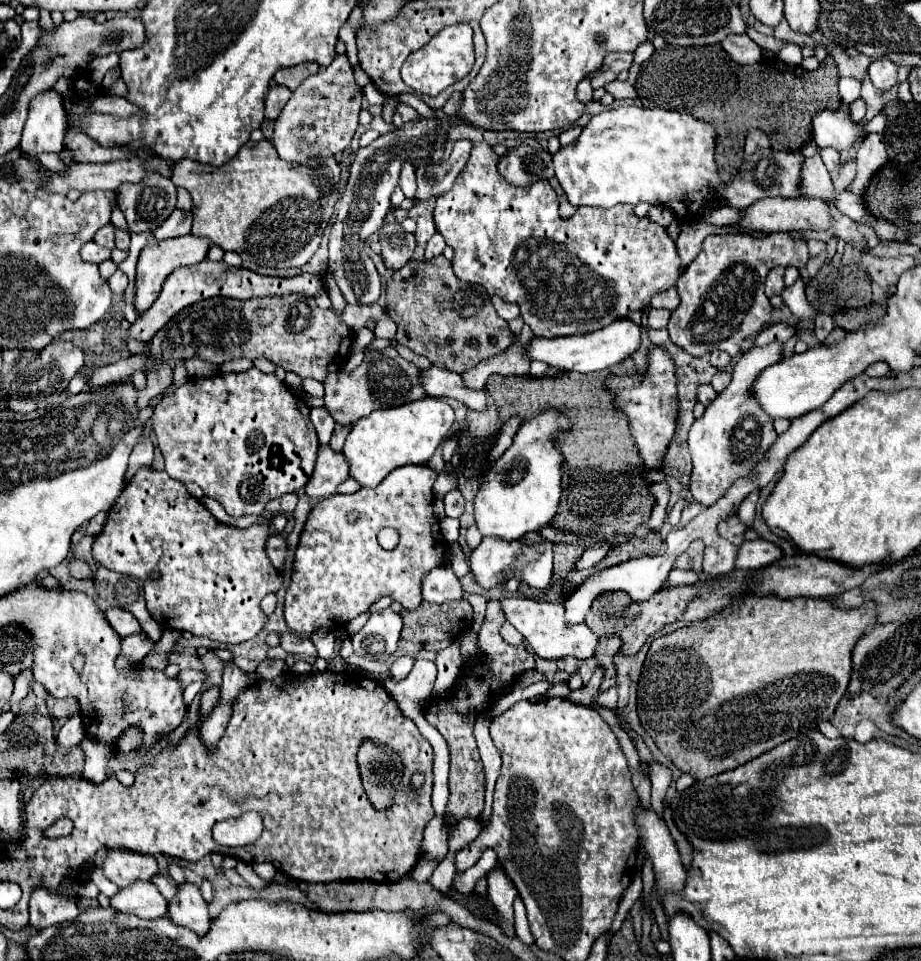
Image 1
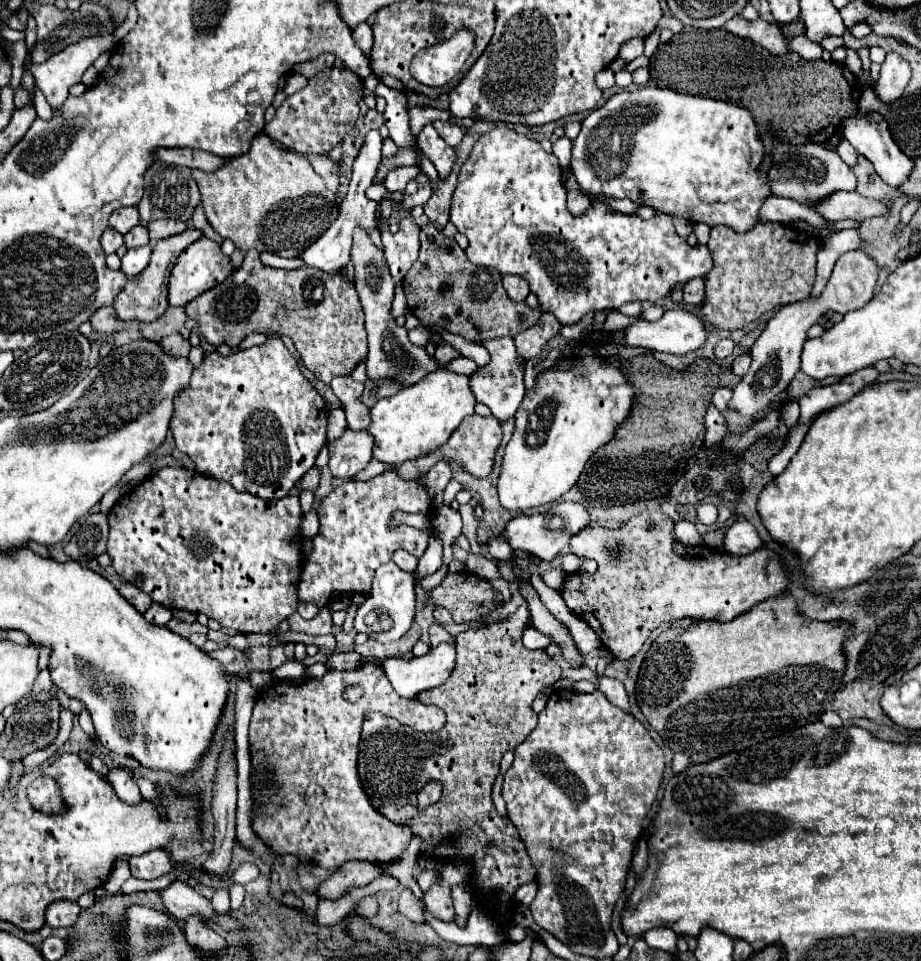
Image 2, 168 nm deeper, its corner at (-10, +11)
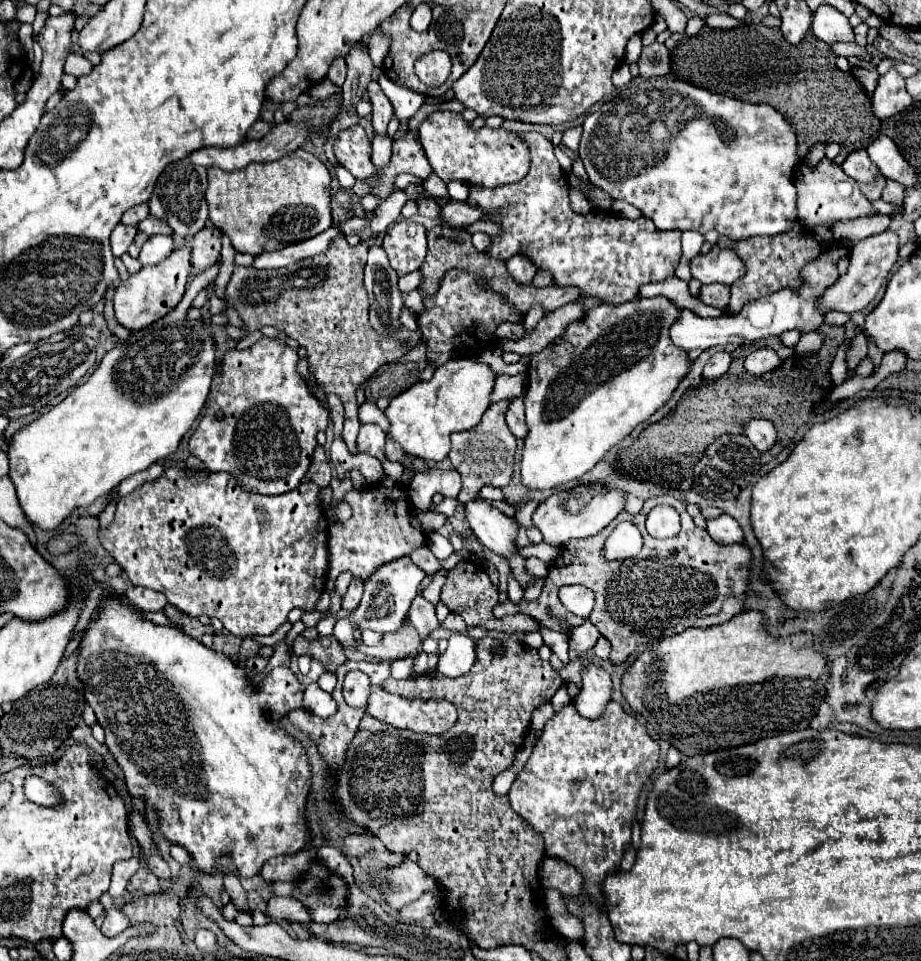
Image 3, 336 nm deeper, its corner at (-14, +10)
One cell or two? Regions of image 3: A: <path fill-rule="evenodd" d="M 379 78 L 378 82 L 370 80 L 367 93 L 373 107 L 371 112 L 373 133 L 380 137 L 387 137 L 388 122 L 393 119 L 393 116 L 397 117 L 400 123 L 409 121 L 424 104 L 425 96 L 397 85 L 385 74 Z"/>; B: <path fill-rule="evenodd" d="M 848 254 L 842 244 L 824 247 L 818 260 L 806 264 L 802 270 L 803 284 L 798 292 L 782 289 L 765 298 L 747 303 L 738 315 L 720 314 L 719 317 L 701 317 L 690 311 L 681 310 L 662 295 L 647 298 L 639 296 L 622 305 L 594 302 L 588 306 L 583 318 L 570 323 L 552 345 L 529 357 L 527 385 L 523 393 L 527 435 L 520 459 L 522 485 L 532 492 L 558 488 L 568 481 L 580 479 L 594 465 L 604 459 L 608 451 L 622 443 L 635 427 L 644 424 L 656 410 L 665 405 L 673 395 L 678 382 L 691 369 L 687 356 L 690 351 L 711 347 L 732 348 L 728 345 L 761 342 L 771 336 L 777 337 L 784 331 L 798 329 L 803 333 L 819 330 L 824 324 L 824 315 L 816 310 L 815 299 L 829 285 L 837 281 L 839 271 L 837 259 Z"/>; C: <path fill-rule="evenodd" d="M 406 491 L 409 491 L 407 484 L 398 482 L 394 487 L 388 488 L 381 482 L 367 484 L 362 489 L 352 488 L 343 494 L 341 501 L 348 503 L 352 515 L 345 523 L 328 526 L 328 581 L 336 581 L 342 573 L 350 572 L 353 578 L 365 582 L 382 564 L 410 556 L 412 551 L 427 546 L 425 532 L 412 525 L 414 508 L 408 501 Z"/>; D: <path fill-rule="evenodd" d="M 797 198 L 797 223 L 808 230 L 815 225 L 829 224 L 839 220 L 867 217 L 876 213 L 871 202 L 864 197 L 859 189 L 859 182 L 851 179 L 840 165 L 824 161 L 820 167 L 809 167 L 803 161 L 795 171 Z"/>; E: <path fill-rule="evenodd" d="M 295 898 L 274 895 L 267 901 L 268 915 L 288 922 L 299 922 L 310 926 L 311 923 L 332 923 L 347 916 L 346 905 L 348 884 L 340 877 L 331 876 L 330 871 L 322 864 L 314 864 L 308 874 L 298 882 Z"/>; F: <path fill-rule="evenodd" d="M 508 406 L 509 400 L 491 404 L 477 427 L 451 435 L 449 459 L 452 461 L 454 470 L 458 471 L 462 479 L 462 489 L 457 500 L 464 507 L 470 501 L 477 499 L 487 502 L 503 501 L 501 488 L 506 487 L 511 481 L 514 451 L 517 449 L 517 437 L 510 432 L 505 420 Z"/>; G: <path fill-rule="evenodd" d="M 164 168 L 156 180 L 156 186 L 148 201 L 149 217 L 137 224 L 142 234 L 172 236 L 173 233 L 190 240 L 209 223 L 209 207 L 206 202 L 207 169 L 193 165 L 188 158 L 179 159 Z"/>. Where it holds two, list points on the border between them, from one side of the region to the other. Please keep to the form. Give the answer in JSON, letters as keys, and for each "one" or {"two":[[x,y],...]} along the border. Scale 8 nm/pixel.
{"A":{"two":[[378,82],[381,91],[389,101],[394,115]]},"B":{"two":[[681,310],[668,328],[668,336],[676,346],[687,353]]},"C":"one","D":"one","E":{"two":[[296,896],[309,910],[313,921]]},"F":{"two":[[500,488],[485,485],[478,492],[479,498]]},"G":{"two":[[149,216],[160,218],[173,232]]}}

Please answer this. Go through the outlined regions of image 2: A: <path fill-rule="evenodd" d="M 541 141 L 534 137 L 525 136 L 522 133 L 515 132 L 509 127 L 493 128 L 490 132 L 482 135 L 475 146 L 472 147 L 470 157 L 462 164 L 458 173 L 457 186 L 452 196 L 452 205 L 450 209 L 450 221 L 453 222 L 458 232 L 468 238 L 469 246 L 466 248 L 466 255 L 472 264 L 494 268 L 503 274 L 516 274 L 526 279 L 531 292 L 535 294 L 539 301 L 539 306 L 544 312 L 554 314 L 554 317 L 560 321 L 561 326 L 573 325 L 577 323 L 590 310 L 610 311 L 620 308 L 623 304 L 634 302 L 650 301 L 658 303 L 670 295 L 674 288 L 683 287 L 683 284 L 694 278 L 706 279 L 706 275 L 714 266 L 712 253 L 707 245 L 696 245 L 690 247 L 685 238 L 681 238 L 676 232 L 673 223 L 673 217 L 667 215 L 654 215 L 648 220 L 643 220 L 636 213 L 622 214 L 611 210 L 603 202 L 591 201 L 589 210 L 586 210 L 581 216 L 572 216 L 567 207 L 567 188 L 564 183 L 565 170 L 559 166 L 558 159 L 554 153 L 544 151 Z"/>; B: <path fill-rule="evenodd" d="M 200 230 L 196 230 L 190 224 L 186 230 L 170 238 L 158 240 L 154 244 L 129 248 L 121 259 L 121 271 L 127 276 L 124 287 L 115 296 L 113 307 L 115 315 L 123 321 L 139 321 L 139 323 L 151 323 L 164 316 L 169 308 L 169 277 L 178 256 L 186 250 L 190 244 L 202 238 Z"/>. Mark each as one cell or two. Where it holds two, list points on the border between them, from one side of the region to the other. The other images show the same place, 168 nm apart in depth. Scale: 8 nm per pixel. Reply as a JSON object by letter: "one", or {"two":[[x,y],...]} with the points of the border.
{"A":"one","B":{"two":[[153,244],[148,263],[140,273],[127,279]]}}

